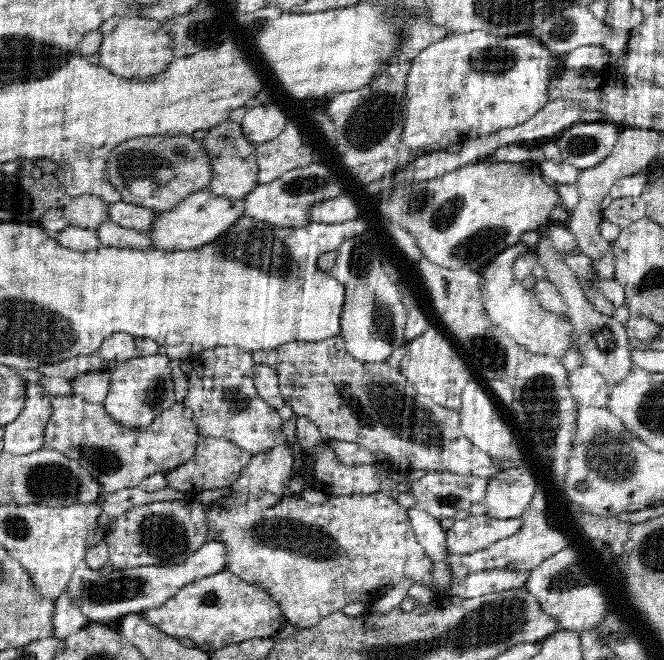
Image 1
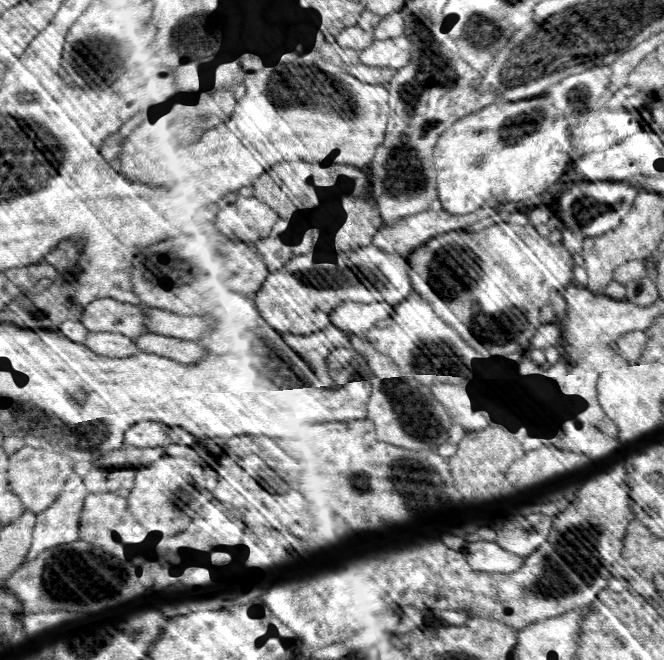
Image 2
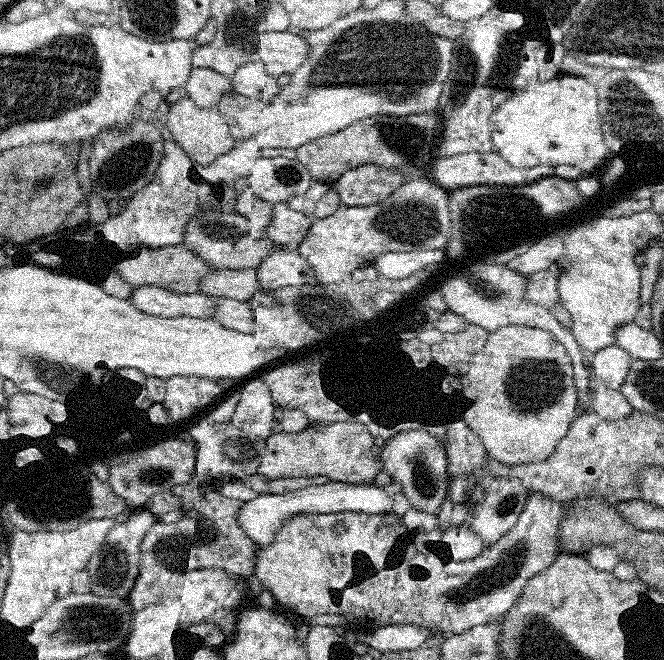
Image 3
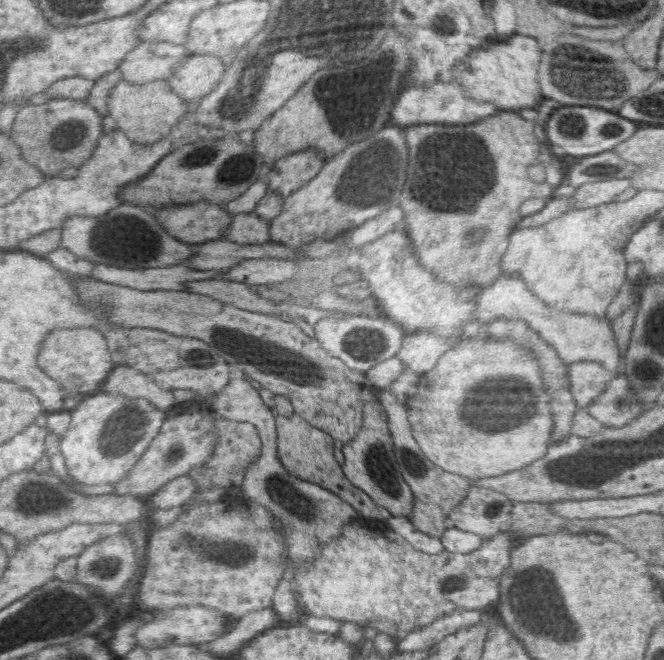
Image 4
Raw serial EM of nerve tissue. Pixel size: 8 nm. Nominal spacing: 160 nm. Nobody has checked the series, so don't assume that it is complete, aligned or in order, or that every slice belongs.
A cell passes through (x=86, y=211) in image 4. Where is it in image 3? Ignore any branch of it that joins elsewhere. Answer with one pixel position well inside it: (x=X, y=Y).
(x=371, y=64)

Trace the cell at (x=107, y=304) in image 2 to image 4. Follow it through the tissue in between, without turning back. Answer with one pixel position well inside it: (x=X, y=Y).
(x=128, y=239)

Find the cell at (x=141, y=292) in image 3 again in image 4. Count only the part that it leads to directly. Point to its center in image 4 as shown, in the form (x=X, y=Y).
(x=171, y=278)

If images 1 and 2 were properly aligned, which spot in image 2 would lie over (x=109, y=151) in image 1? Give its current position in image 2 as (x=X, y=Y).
(x=119, y=252)

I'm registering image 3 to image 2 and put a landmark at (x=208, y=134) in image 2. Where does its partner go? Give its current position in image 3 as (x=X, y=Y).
(x=249, y=124)

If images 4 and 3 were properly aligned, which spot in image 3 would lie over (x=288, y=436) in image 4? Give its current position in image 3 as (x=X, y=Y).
(x=296, y=442)

